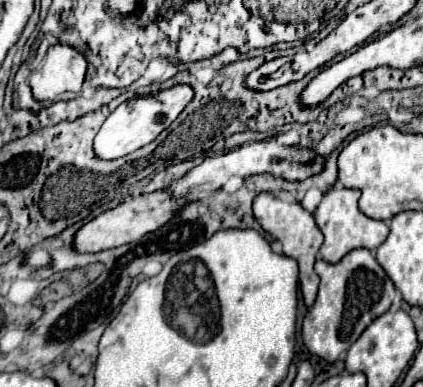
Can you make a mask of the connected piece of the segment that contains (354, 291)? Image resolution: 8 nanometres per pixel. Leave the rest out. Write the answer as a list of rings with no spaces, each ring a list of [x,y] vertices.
[[[354,249],[338,263],[318,259],[316,273],[320,277],[320,289],[314,305],[302,321],[302,341],[310,353],[334,363],[376,317],[388,311],[394,301],[396,287],[368,249]]]

